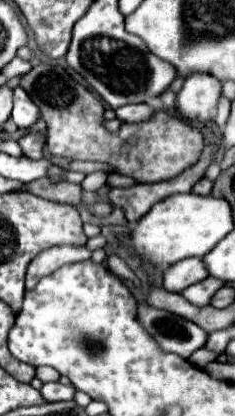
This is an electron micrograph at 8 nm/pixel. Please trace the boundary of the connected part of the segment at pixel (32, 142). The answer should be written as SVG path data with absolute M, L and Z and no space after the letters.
M31 131L19 139L19 147L21 147L23 155L29 159L42 159L44 157L43 145L45 145L45 137L35 131Z

